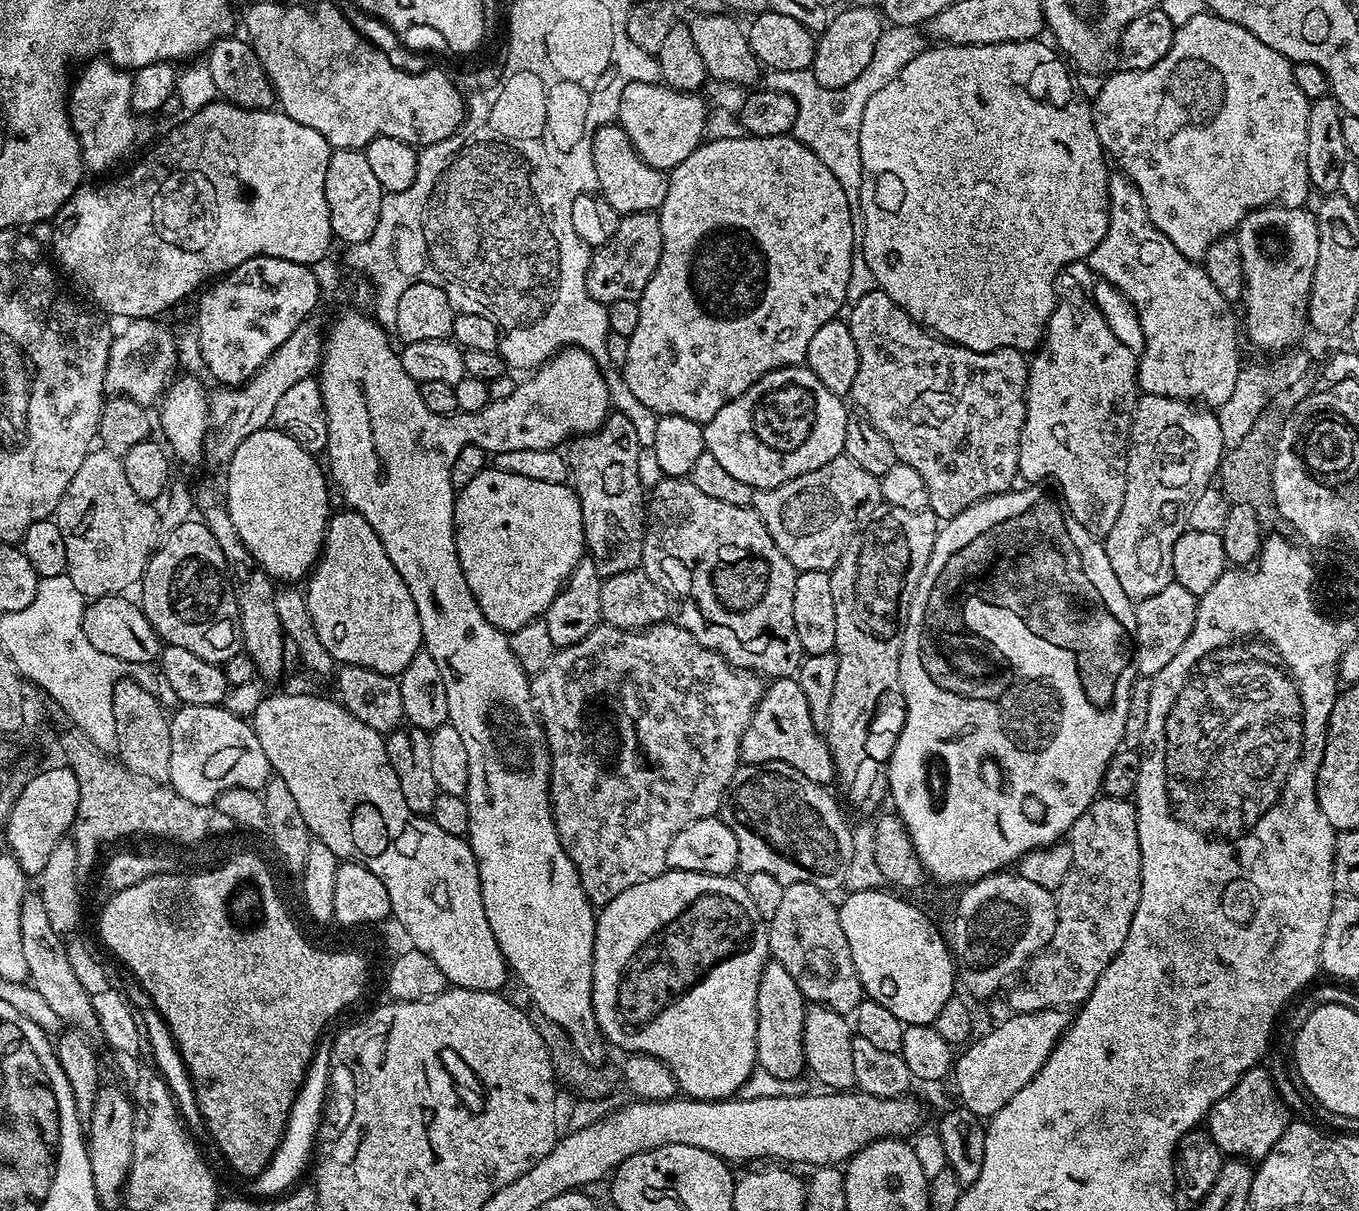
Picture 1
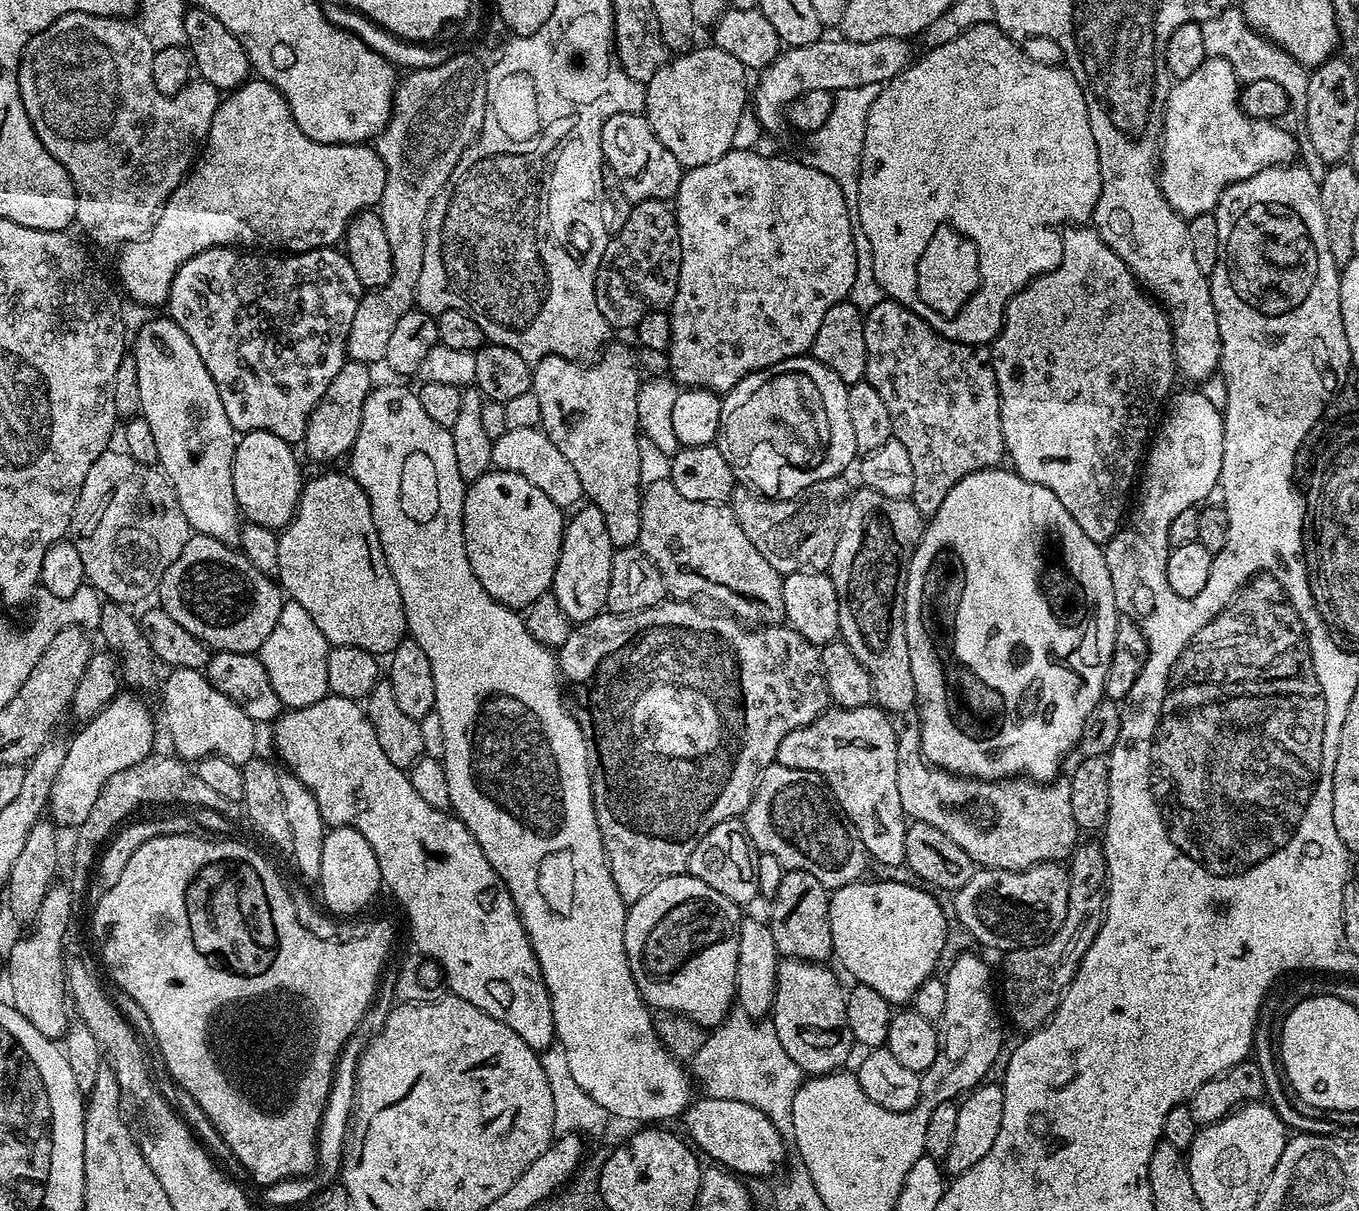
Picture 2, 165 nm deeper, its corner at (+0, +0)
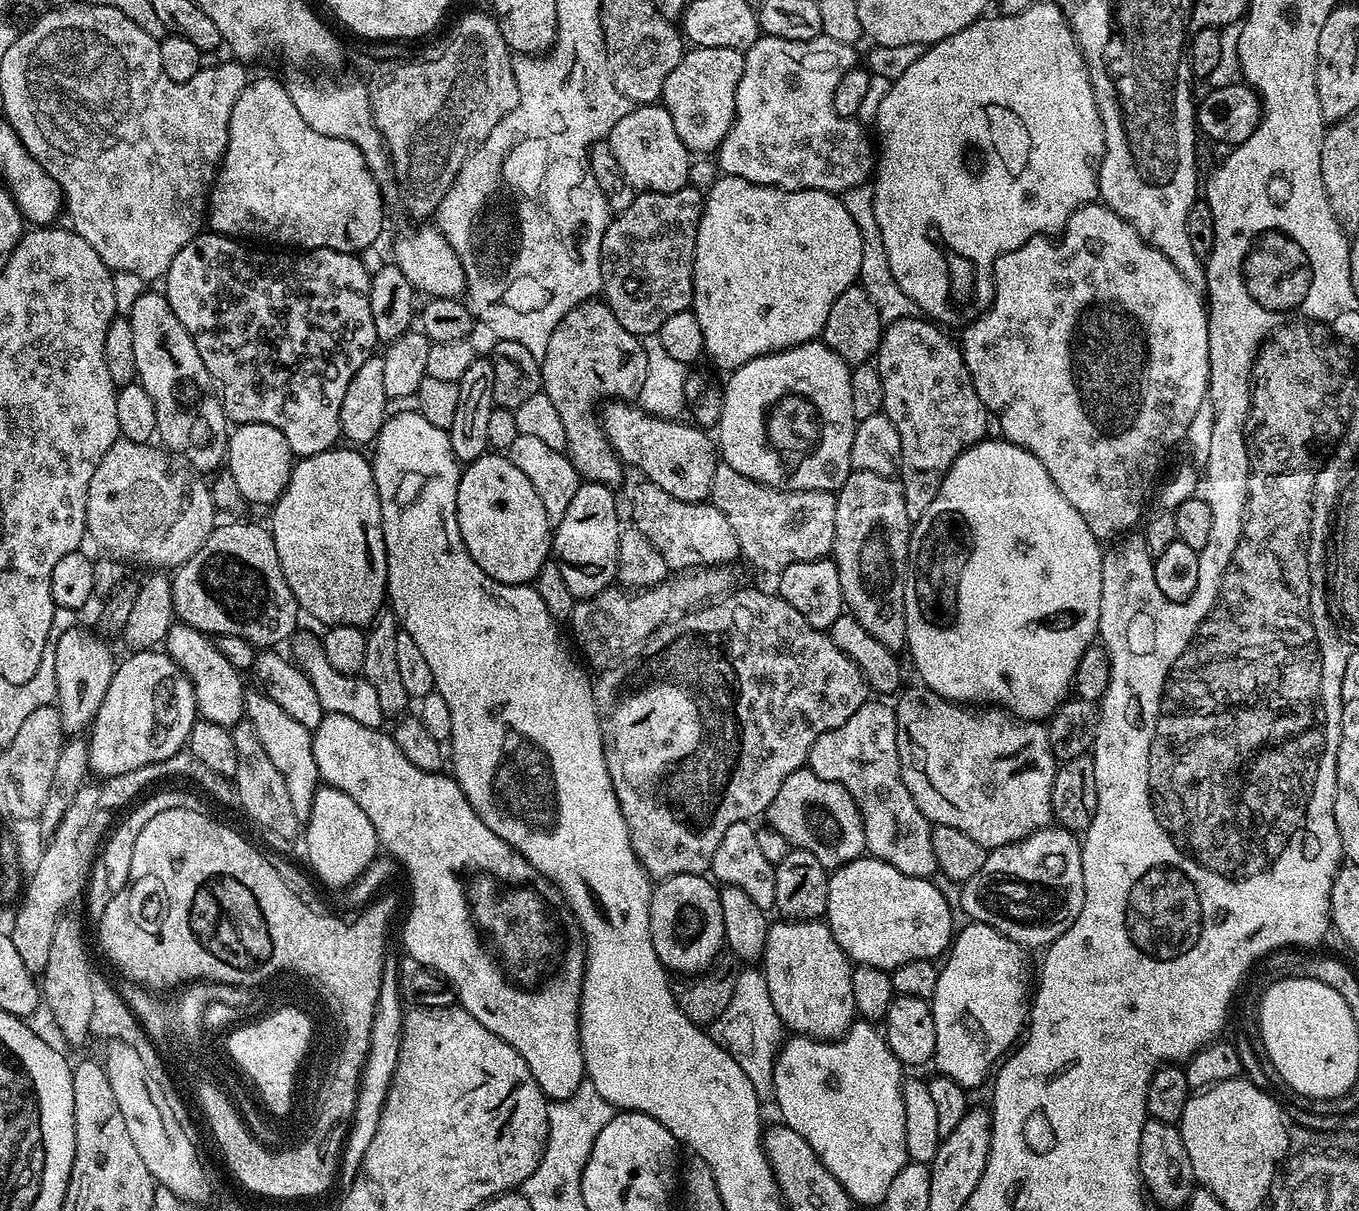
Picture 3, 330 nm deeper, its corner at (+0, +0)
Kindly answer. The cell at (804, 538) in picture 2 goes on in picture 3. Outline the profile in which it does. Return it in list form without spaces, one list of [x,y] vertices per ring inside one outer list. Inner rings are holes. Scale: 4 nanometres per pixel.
[[[717,463],[710,502],[722,514],[738,537],[741,557],[764,572],[778,574],[794,562],[825,559],[832,551],[836,497],[830,492],[790,492],[771,488],[738,474],[728,464]]]

